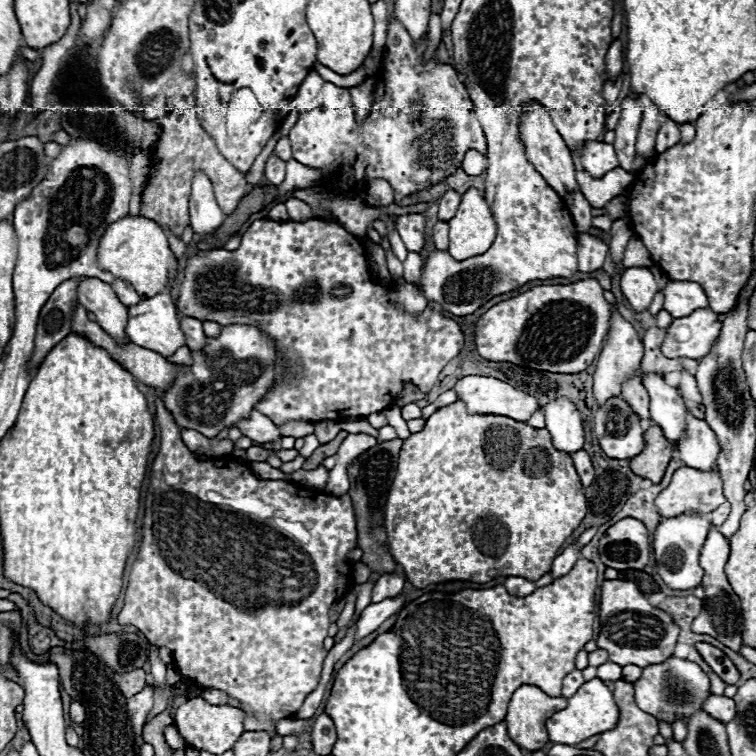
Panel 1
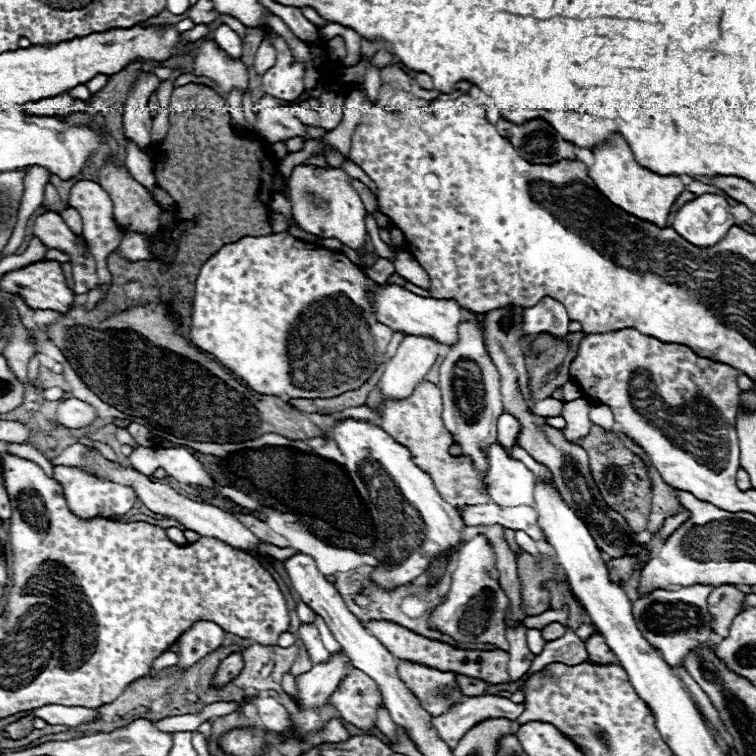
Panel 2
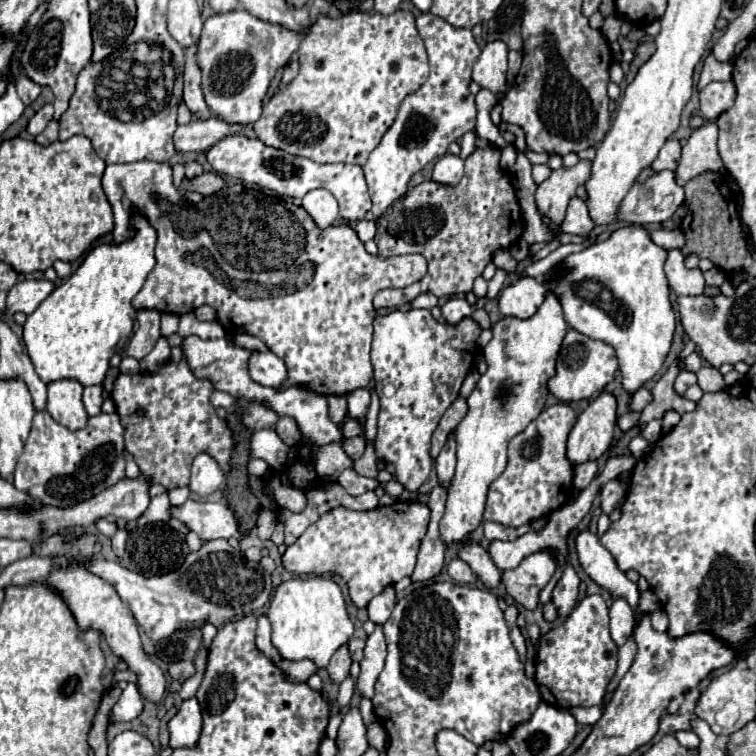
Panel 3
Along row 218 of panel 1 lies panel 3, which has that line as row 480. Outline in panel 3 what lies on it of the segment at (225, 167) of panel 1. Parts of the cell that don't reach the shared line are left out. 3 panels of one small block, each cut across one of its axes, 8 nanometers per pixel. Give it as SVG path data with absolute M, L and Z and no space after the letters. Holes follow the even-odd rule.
M186 360L174 364L166 362L156 374L120 374L114 390L112 400L116 404L116 412L120 416L120 424L124 424L124 442L128 452L134 456L136 464L140 466L142 474L150 478L152 484L162 484L168 490L178 486L186 486L190 478L190 464L198 452L208 452L224 472L230 470L230 454L232 454L232 432L224 420L216 416L214 406L210 404L210 394L214 386L208 380L196 378Z

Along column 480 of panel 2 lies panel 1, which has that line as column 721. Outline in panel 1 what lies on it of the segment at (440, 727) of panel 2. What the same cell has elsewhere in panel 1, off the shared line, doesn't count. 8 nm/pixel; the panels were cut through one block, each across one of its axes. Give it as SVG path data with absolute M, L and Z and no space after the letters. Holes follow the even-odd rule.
M710 694L704 700L702 710L706 710L710 716L714 716L716 720L720 720L724 724L736 716L734 700L732 698L726 698L726 696L716 696L716 694Z

